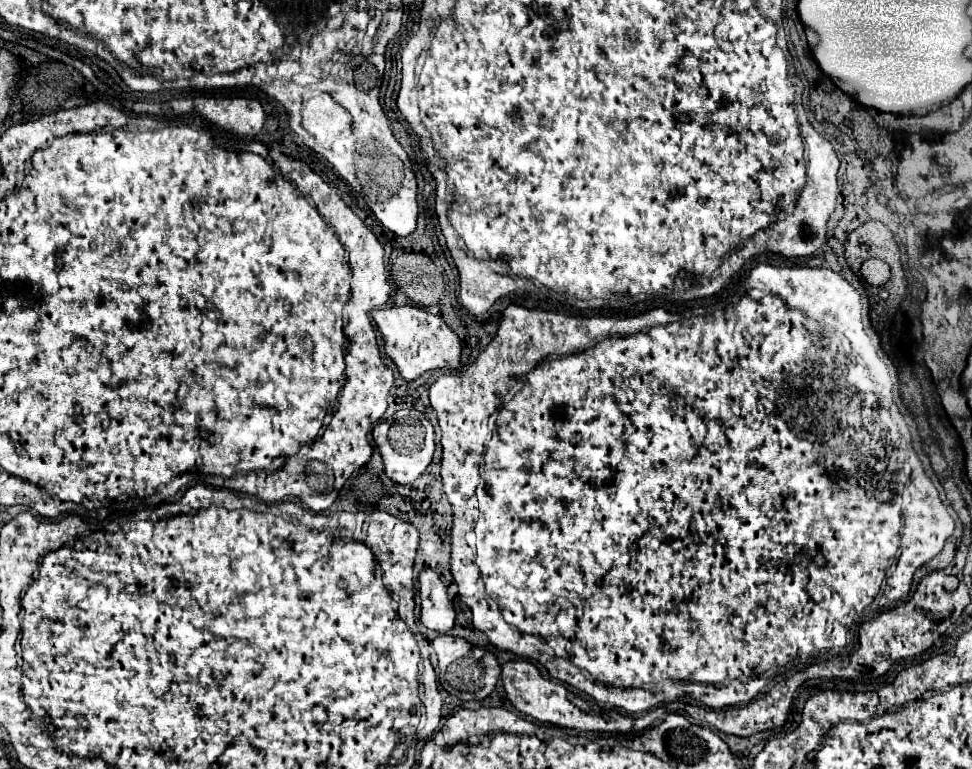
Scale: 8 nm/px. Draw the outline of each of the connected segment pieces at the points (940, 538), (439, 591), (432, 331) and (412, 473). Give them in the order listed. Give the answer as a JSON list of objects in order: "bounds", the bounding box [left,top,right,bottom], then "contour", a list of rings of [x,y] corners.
[{"bounds":[881,454,955,606],"contour":[[[911,454],[911,478],[909,478],[909,504],[903,508],[903,530],[901,530],[901,556],[897,560],[897,568],[891,576],[885,580],[885,588],[881,594],[881,606],[891,606],[897,600],[905,598],[911,588],[911,578],[917,568],[921,568],[925,562],[929,562],[933,556],[937,556],[945,544],[945,540],[953,534],[955,522],[947,512],[947,506],[941,502],[939,492],[935,490],[933,482],[925,476],[921,462],[915,460],[917,456]]]},{"bounds":[419,570,455,632],"contour":[[[433,570],[419,574],[419,598],[421,598],[421,624],[435,632],[449,632],[455,624],[455,610],[447,598],[447,588]]]},{"bounds":[373,306,461,380],"contour":[[[393,306],[373,310],[373,320],[385,338],[385,352],[397,364],[405,380],[415,380],[427,370],[459,368],[461,344],[457,334],[435,314],[419,306]]]},{"bounds":[373,418,435,484],"contour":[[[403,418],[403,420],[379,422],[373,428],[373,440],[383,456],[385,474],[397,484],[409,484],[417,480],[433,460],[435,432],[431,422],[425,418]]]}]

